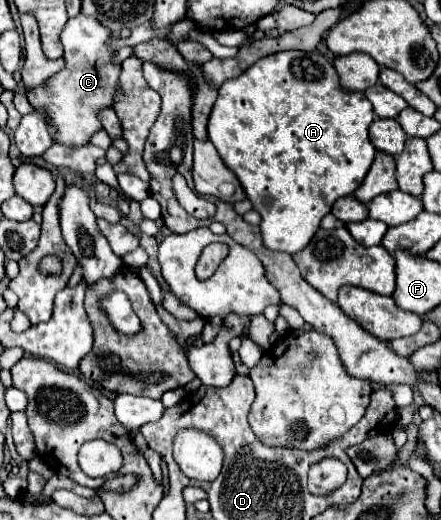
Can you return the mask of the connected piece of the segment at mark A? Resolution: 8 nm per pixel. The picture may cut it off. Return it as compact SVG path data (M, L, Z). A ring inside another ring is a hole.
M285 50L257 60L239 78L227 80L219 88L207 134L225 166L237 176L253 210L261 214L263 244L275 252L295 254L311 242L321 218L331 212L335 200L353 194L363 182L375 158L375 148L371 148L369 140L371 122L371 102L363 92L343 90L335 68L321 52Z

